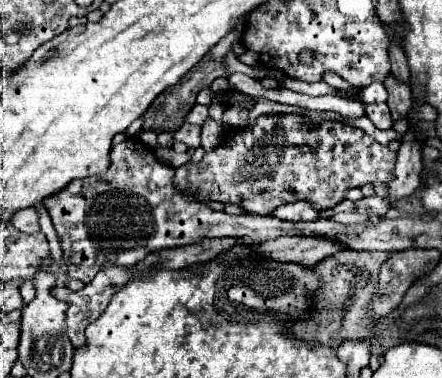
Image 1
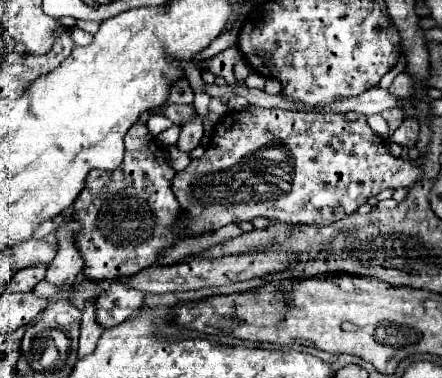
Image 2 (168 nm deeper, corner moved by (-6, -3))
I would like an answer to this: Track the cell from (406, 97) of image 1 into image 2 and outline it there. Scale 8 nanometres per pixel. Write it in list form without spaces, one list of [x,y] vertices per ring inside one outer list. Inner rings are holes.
[[[406,116],[400,124],[400,128],[392,134],[392,140],[400,146],[414,146],[416,144],[416,130],[418,130],[418,122],[410,116]]]

